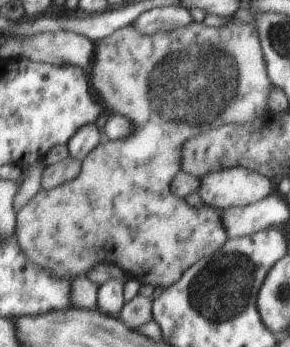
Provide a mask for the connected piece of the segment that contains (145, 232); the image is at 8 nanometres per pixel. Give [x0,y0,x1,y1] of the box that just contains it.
[17,23,273,290]

